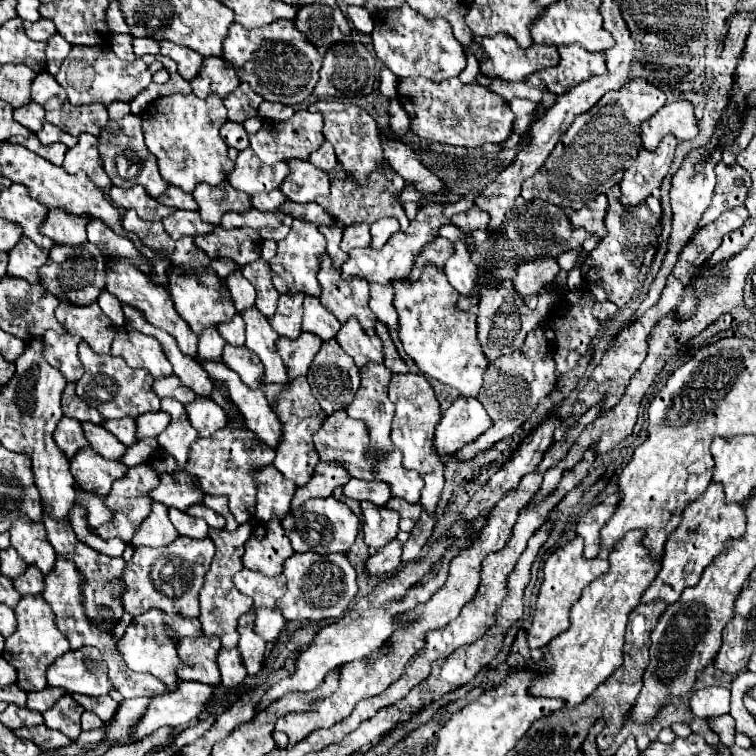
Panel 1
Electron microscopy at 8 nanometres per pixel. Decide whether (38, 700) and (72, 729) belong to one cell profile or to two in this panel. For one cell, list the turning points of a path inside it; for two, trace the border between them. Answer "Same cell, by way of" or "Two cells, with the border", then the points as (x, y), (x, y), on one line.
Two cells, with the border (43, 714), (46, 711), (48, 711), (48, 709), (51, 709), (67, 692)

